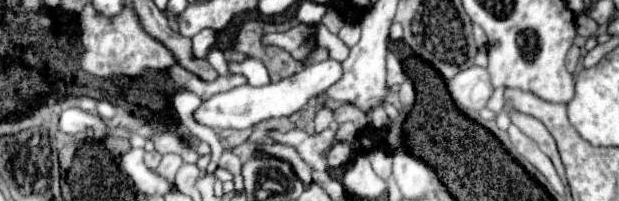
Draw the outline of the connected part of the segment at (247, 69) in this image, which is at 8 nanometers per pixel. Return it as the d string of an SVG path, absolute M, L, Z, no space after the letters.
M245 59L243 63L231 63L229 69L233 73L243 73L247 77L247 83L253 87L261 87L271 81L267 67L259 59Z

